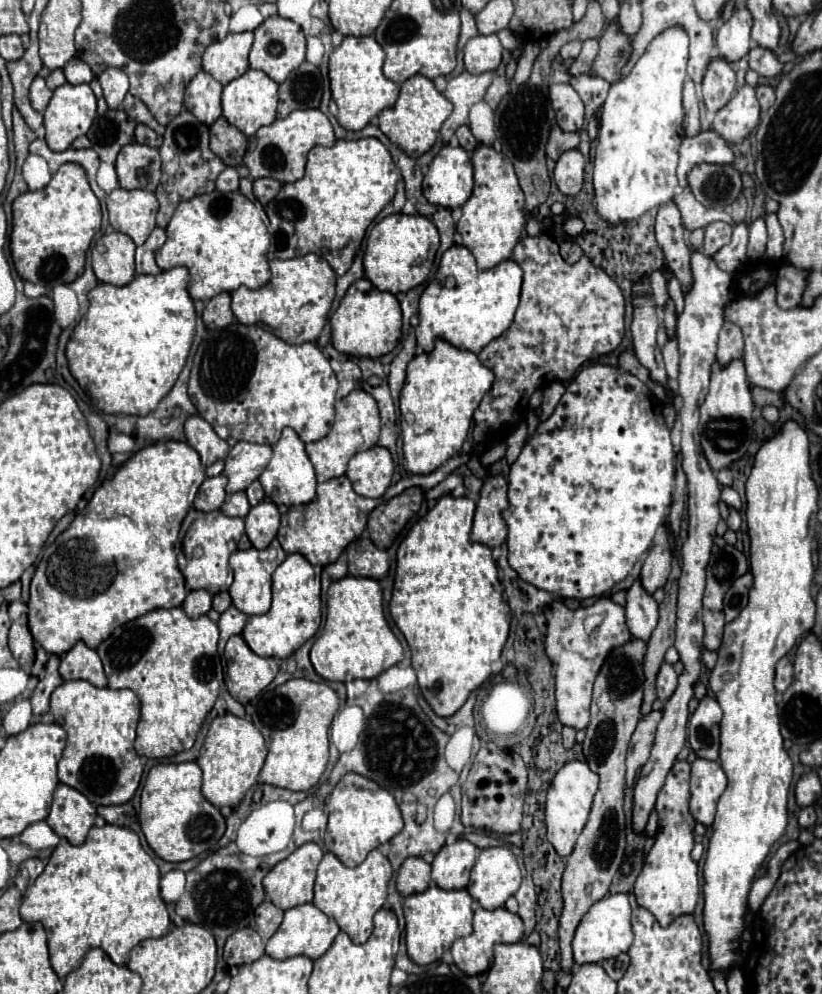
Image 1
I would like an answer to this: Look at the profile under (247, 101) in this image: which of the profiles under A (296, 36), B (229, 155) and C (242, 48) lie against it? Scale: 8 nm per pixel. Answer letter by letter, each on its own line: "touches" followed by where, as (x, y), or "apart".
A: touches (266, 74)
B: touches (234, 126)
C: touches (236, 77)

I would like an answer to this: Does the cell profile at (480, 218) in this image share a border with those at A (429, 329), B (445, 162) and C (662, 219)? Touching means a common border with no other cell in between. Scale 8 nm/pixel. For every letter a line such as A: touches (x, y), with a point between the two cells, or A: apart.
A: touches (475, 259)
B: touches (473, 180)
C: apart

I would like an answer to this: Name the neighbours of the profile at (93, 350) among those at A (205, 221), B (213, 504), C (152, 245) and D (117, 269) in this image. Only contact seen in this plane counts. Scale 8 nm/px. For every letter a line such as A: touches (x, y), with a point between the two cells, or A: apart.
A: touches (189, 277)
B: apart
C: touches (149, 274)
D: touches (116, 285)

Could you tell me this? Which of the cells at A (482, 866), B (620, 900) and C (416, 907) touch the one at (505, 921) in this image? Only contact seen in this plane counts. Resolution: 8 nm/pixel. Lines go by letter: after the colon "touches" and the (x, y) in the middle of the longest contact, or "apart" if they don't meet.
A: touches (491, 909)
B: apart
C: touches (465, 936)

